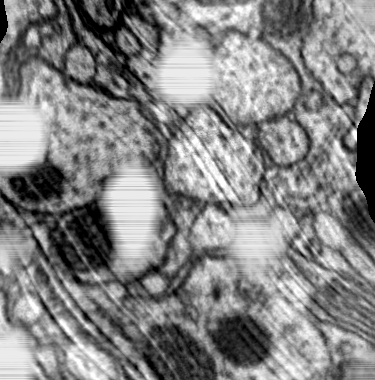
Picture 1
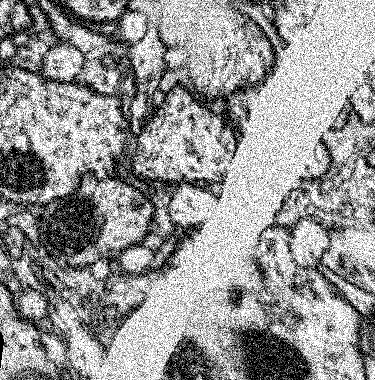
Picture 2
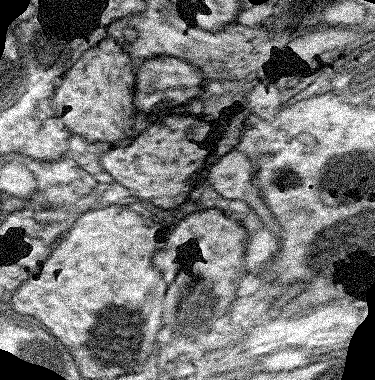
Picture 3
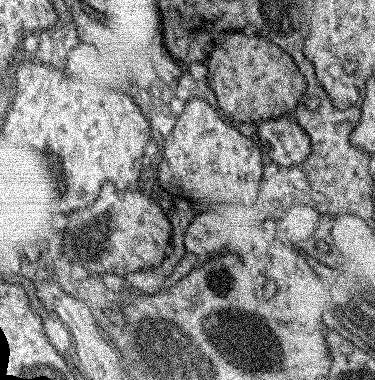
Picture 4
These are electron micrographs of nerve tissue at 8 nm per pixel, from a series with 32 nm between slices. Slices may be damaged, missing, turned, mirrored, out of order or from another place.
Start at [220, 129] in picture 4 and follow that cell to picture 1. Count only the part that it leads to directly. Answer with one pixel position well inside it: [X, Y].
[210, 161]

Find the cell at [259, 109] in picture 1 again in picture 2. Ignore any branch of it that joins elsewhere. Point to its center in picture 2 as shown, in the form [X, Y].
[223, 52]

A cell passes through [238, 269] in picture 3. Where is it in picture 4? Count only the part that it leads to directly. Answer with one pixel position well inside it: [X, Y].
[124, 232]

